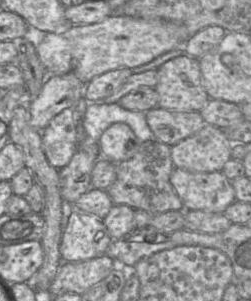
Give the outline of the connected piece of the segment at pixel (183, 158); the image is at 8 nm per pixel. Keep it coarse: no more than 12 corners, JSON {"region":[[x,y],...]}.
{"region":[[206,124],[173,145],[175,168],[222,171],[232,145]]}

